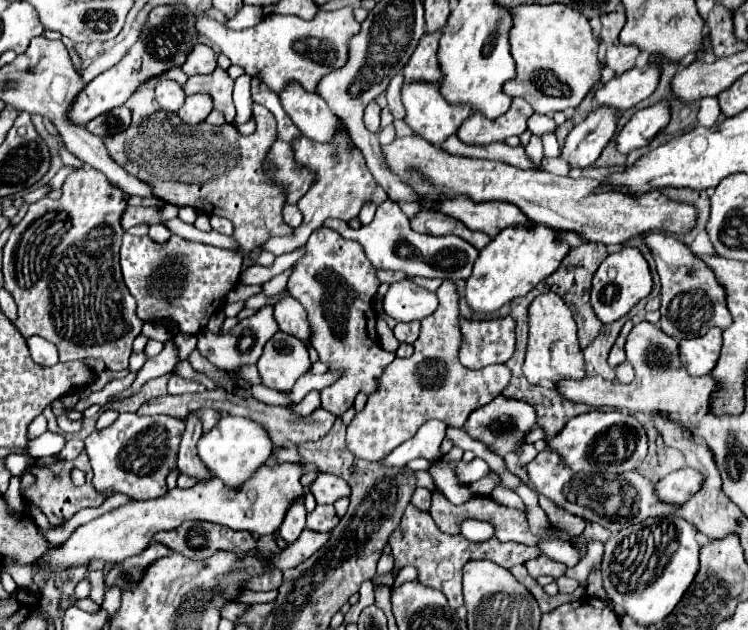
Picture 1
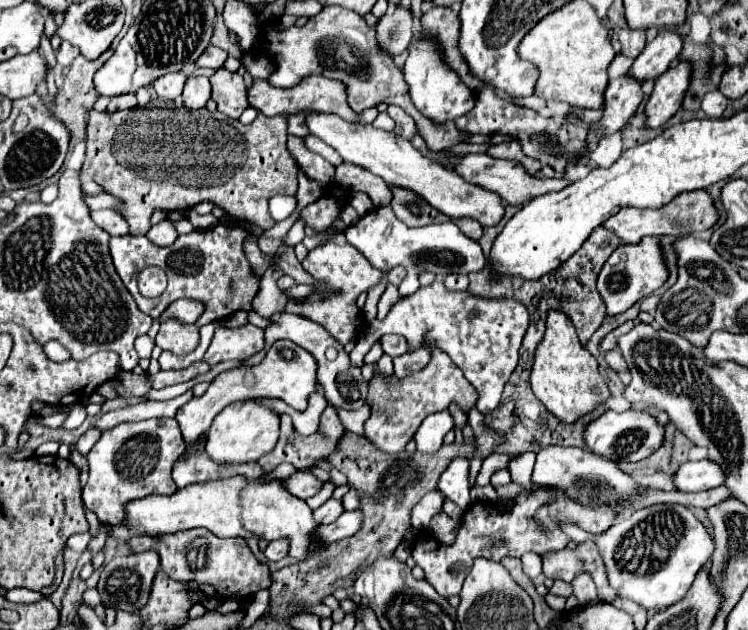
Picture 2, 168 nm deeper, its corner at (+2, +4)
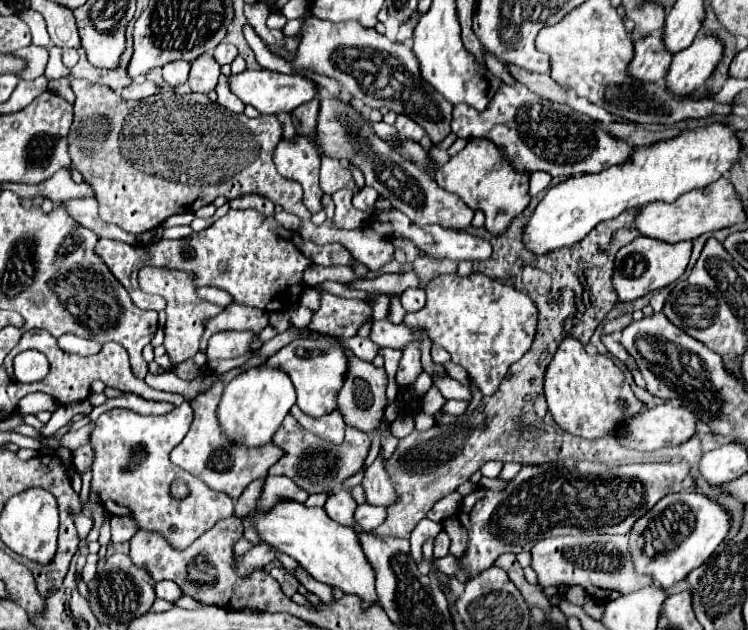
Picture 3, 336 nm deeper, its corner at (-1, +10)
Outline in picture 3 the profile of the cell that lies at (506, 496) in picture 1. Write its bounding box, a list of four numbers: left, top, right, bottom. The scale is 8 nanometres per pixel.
[629,492,731,590]

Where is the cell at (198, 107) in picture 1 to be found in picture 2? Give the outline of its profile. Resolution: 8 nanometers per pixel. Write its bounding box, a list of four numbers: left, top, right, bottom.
[182,76,210,110]

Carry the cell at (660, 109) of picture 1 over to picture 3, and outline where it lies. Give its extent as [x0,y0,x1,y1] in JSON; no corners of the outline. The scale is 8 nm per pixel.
[667,34,723,96]

